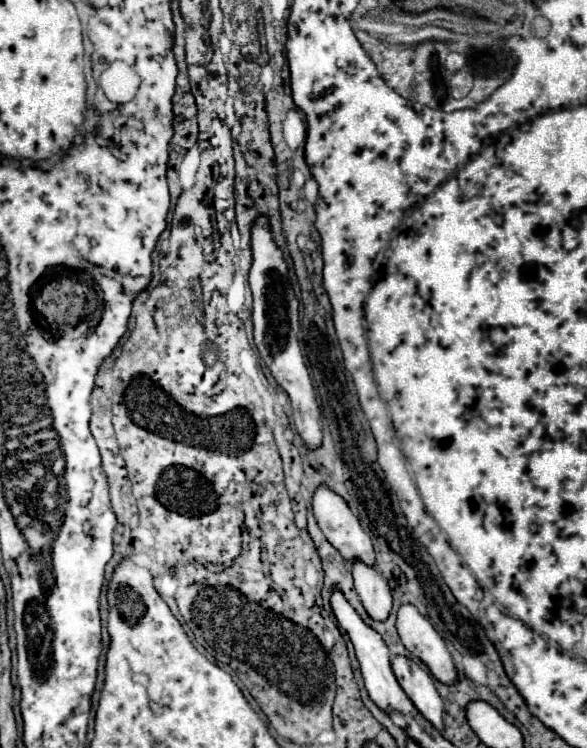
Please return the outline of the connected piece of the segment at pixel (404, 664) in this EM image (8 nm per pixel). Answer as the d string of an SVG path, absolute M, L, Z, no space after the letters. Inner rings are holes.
M395 656L391 668L401 684L403 692L415 704L415 708L441 732L443 730L443 700L433 684L429 672L421 670L419 664L405 656Z

